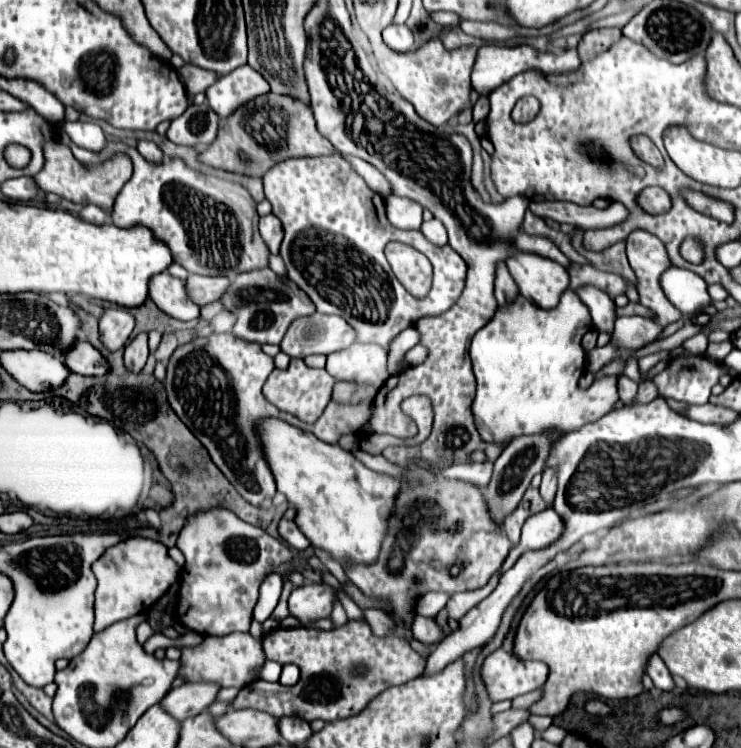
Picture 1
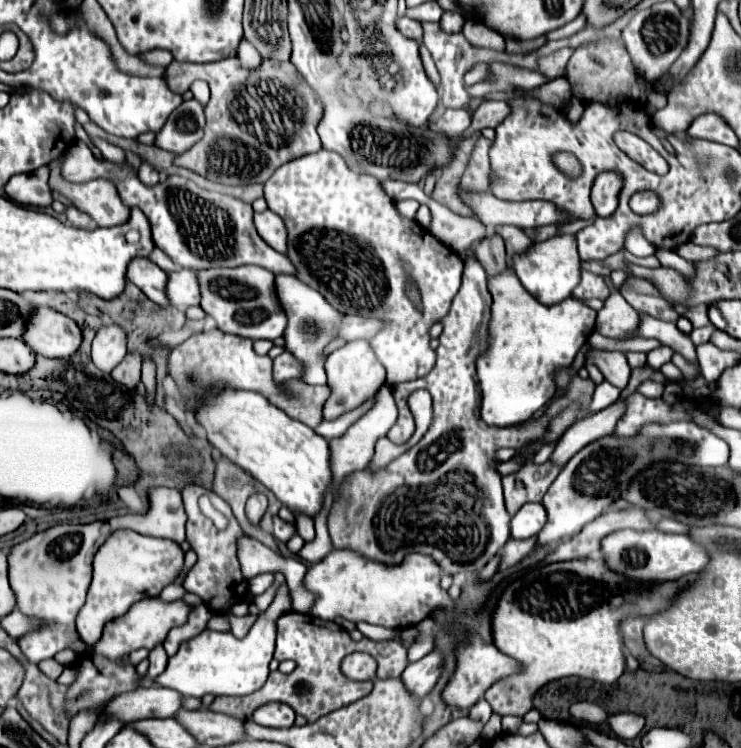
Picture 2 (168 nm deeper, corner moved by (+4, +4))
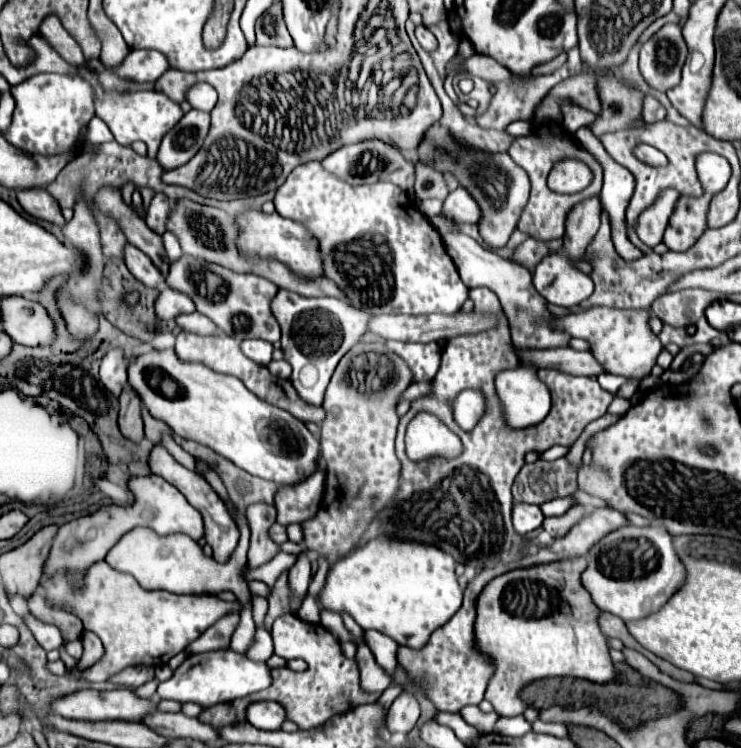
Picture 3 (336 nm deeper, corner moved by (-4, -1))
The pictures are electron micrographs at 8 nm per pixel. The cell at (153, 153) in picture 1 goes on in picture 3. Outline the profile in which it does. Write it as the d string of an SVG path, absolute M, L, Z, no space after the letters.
M156 192L150 206L148 206L148 210L146 210L148 228L154 230L156 234L164 234L168 214L170 214L170 200L162 192Z

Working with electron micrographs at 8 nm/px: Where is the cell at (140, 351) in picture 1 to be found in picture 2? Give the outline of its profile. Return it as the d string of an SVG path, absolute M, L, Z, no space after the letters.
M128 353L124 357L124 361L112 371L114 381L118 381L120 385L128 387L128 389L136 389L136 385L140 383L140 365L142 359L138 353Z

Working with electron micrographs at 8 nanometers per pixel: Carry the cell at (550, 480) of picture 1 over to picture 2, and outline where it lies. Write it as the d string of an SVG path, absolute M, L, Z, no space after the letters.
M618 401L602 411L598 411L590 419L582 419L574 423L566 433L560 437L550 461L554 465L564 465L568 459L572 459L584 445L590 441L596 441L598 437L606 437L606 433L612 433L616 427L616 421L624 413L624 401Z

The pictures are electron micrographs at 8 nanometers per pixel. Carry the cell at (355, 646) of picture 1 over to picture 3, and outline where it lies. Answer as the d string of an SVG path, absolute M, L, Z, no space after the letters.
M284 614L274 622L272 638L274 638L274 654L278 654L286 660L302 658L302 660L306 660L308 670L292 672L287 666L280 668L280 670L272 670L274 682L268 690L262 690L258 694L250 694L250 698L238 698L238 700L230 702L230 710L228 710L228 702L206 708L200 714L202 722L210 722L212 726L218 726L218 728L224 728L224 726L234 724L234 722L244 722L246 710L250 704L274 700L286 708L288 720L296 722L302 730L308 730L308 728L322 726L334 714L348 712L354 706L372 704L382 696L382 692L362 690L358 662L354 658L346 658L342 654L338 638L332 636L322 624L304 622L296 614Z

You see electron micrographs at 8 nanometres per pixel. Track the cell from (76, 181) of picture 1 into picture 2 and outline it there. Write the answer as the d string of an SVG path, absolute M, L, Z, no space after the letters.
M60 159L50 163L50 187L66 195L80 211L88 213L98 227L122 225L130 219L130 209L122 205L114 183L106 179L92 179L86 183L68 183L60 175Z

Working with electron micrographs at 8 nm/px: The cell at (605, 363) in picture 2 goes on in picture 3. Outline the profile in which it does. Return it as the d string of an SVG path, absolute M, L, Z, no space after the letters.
M558 348L558 350L532 350L532 352L518 352L518 356L526 362L534 362L538 368L556 368L574 376L600 376L606 370L594 358L592 352L578 352L572 348Z

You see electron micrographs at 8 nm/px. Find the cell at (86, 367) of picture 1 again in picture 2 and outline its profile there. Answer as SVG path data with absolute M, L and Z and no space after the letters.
M34 303L34 317L30 317L22 339L38 355L70 357L80 347L82 333L70 317Z

